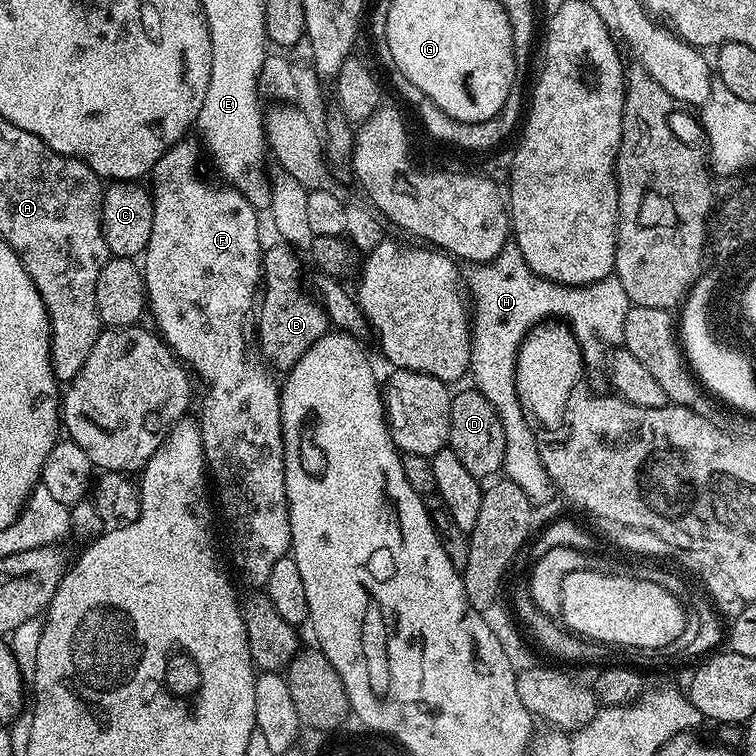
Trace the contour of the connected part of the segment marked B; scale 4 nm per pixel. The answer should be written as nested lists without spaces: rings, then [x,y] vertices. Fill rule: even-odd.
[[[275,243],[269,248],[267,245],[262,252],[262,295],[258,300],[260,352],[273,369],[287,370],[296,365],[298,358],[302,358],[318,338],[330,331],[330,321],[324,313],[324,305],[313,299],[310,292],[308,297],[304,289],[297,249],[287,243]]]

